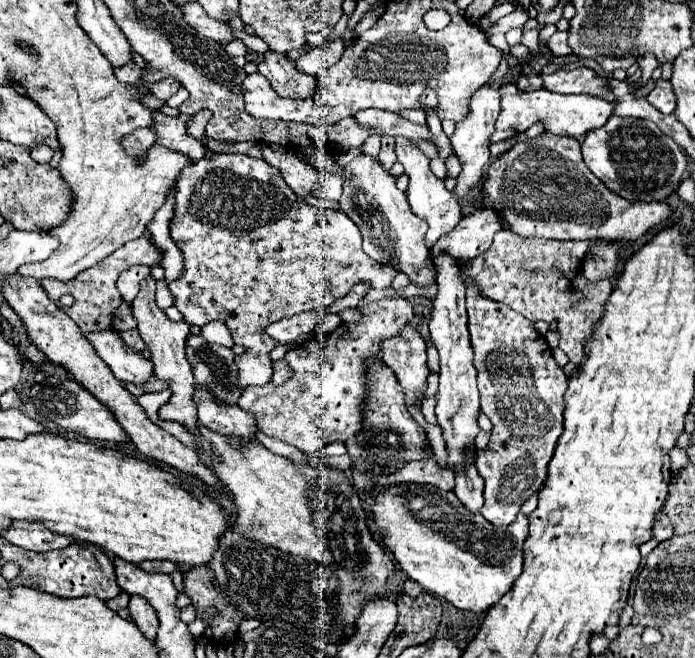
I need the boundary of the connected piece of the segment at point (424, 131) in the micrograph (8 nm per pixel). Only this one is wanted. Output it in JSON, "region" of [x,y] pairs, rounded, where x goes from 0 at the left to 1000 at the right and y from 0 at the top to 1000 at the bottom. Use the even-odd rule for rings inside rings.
{"region":[[[525,166],[508,178],[534,205],[548,205],[548,208],[583,205],[586,211],[620,211],[614,190],[597,190],[588,181],[577,178],[574,172],[548,169],[548,166]]]}

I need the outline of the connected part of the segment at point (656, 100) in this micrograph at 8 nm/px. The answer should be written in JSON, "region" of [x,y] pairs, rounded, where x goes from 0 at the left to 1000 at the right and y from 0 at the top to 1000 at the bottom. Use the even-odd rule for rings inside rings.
{"region":[[[957,120],[942,123],[942,135],[931,144],[931,150],[937,160],[942,160],[957,175],[968,172],[968,166],[971,166],[971,144],[968,144],[965,126]]]}

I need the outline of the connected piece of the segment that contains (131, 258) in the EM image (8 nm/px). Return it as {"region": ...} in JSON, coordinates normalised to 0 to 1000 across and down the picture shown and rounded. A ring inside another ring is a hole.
{"region":[[[203,360],[203,363],[191,363],[186,366],[180,375],[171,375],[168,381],[163,381],[160,388],[154,388],[145,400],[134,403],[131,409],[119,412],[117,418],[111,418],[105,427],[96,427],[96,430],[88,430],[88,427],[76,427],[76,424],[65,424],[59,433],[62,439],[68,442],[71,454],[85,464],[88,473],[94,473],[111,494],[114,500],[119,503],[119,509],[125,506],[140,506],[140,503],[151,503],[151,500],[163,500],[163,482],[165,482],[165,470],[174,464],[174,448],[168,442],[168,421],[174,418],[174,412],[180,412],[183,406],[191,406],[191,403],[212,403],[212,406],[223,406],[223,403],[232,403],[232,384],[229,378],[217,369],[214,360]],[[88,448],[105,448],[108,451],[108,460],[102,467],[91,467],[85,460],[85,451]]]}

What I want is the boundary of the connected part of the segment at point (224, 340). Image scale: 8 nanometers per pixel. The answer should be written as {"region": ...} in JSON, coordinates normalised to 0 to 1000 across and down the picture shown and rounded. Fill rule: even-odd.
{"region":[[[304,488],[298,491],[292,500],[289,500],[289,512],[298,515],[301,521],[309,521],[309,524],[324,524],[324,527],[335,527],[335,515],[329,509],[329,500],[327,494],[321,494],[318,488]]]}

